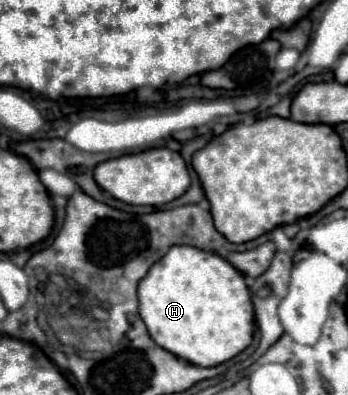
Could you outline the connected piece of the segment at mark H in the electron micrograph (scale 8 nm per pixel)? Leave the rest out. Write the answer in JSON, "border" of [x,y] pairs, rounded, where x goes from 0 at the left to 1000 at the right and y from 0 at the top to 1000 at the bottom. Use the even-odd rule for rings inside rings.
{"border":[[[497,620],[399,711],[399,797],[434,858],[572,929],[687,899],[727,863],[727,767],[698,696],[641,651],[549,620]]]}

